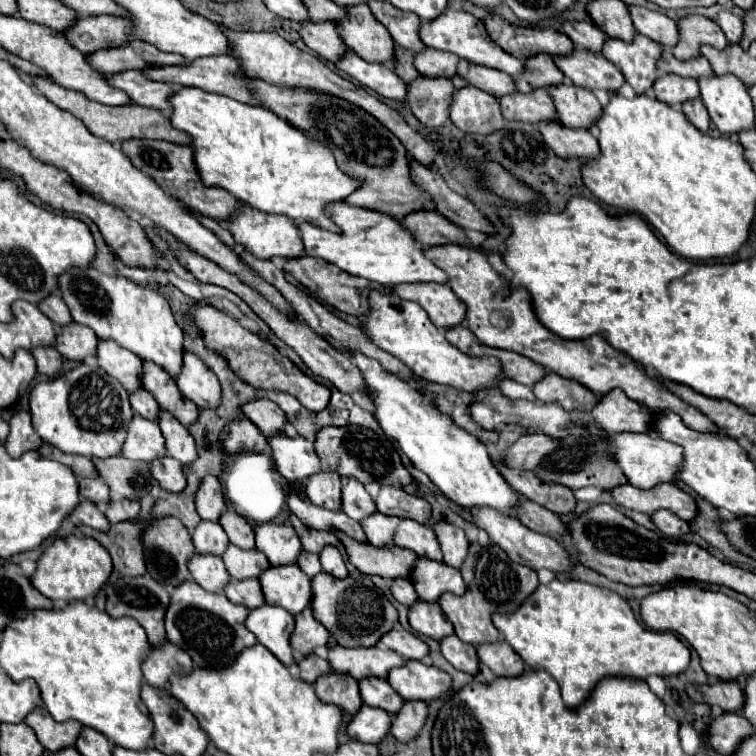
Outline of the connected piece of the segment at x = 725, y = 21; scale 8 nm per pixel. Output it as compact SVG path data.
M720 12L716 22L720 24L720 28L722 28L722 32L726 34L728 42L732 42L732 44L738 44L738 42L740 42L742 20L740 20L736 14L732 14L732 12Z

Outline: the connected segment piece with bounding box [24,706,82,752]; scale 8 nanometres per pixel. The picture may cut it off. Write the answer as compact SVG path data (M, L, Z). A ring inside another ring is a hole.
M36 706L26 718L24 722L36 732L38 742L46 748L46 750L60 750L60 748L68 748L74 746L76 736L82 730L80 722L56 722L48 710L44 710L44 706Z

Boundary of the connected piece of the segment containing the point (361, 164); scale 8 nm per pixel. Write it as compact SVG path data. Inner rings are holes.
M256 78L248 82L268 110L328 146L334 152L338 166L348 172L348 176L360 178L364 182L360 190L348 196L348 204L380 210L384 214L392 214L394 218L402 218L416 210L436 210L436 204L432 202L430 194L420 190L410 178L410 162L406 148L384 126L380 138L380 122L376 122L376 118L372 118L368 112L360 110L358 106L352 106L350 102L344 102L342 98L308 94L308 90L276 90L276 86L268 86L266 82L260 82Z

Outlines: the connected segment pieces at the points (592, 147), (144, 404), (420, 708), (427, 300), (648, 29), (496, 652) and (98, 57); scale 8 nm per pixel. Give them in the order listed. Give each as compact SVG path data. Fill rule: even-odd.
M542 120L538 122L538 130L544 138L544 142L556 150L556 154L564 158L596 158L600 154L600 146L590 130L584 128L568 128L564 124L558 124L556 120Z
M144 388L130 392L130 406L136 414L140 414L144 418L152 418L152 420L156 420L156 410L160 410L158 402Z
M406 700L404 706L394 714L390 734L400 742L408 742L408 738L414 738L420 732L424 720L426 720L426 704L422 700Z
M400 284L394 286L394 292L404 300L420 304L440 330L456 328L464 322L466 304L458 300L448 284Z
M628 6L632 22L636 26L636 30L644 36L648 36L650 40L672 48L676 44L678 38L678 30L676 30L676 20L668 18L662 12L654 12L642 6Z
M506 642L478 644L476 654L484 682L492 682L500 676L516 676L524 672L524 662L514 654L514 650ZM485 666L490 670L490 674L485 671Z
M136 40L120 50L100 50L88 56L88 62L102 74L120 74L126 70L144 70L148 66L186 66L188 60L180 54L162 52L156 46Z

